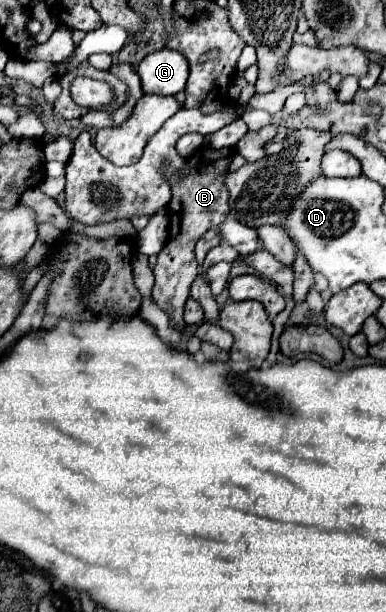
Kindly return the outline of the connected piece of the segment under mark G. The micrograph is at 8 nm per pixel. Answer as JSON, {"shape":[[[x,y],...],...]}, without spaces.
{"shape":[[[162,48],[140,62],[138,76],[146,94],[174,96],[186,86],[188,60],[176,50]]]}

